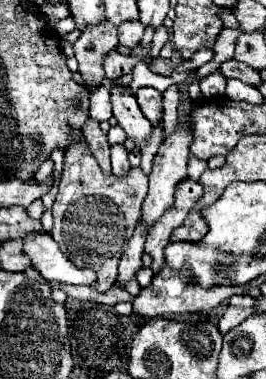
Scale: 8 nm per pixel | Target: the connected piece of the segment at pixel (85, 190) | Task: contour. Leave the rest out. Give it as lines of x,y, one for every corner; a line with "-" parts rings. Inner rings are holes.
73,140
67,154
63,176
59,182
57,200
53,204
53,232
61,252
79,268
93,268
97,272
97,292
107,292
115,284
117,264
127,248
129,238
141,216
141,202
147,196
147,176
141,168
131,168
125,178
105,176
83,140
-
105,196
105,198
85,198

